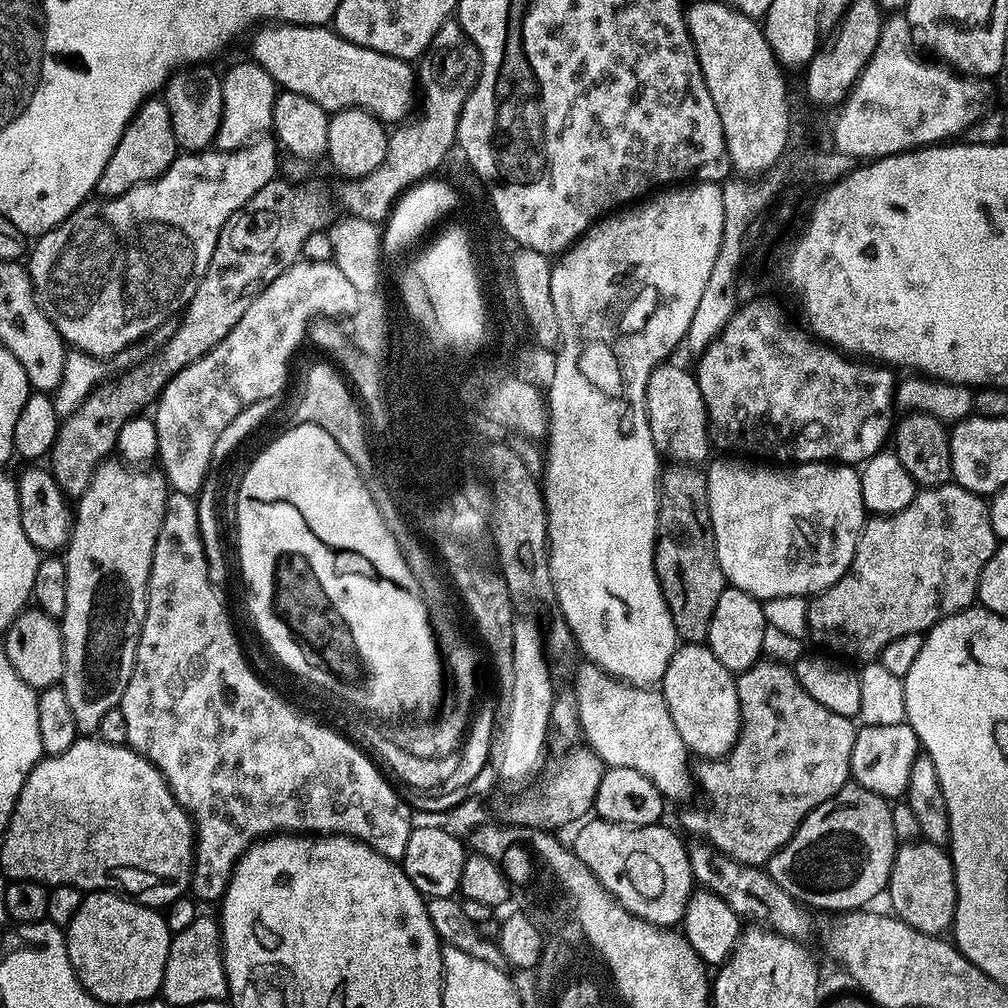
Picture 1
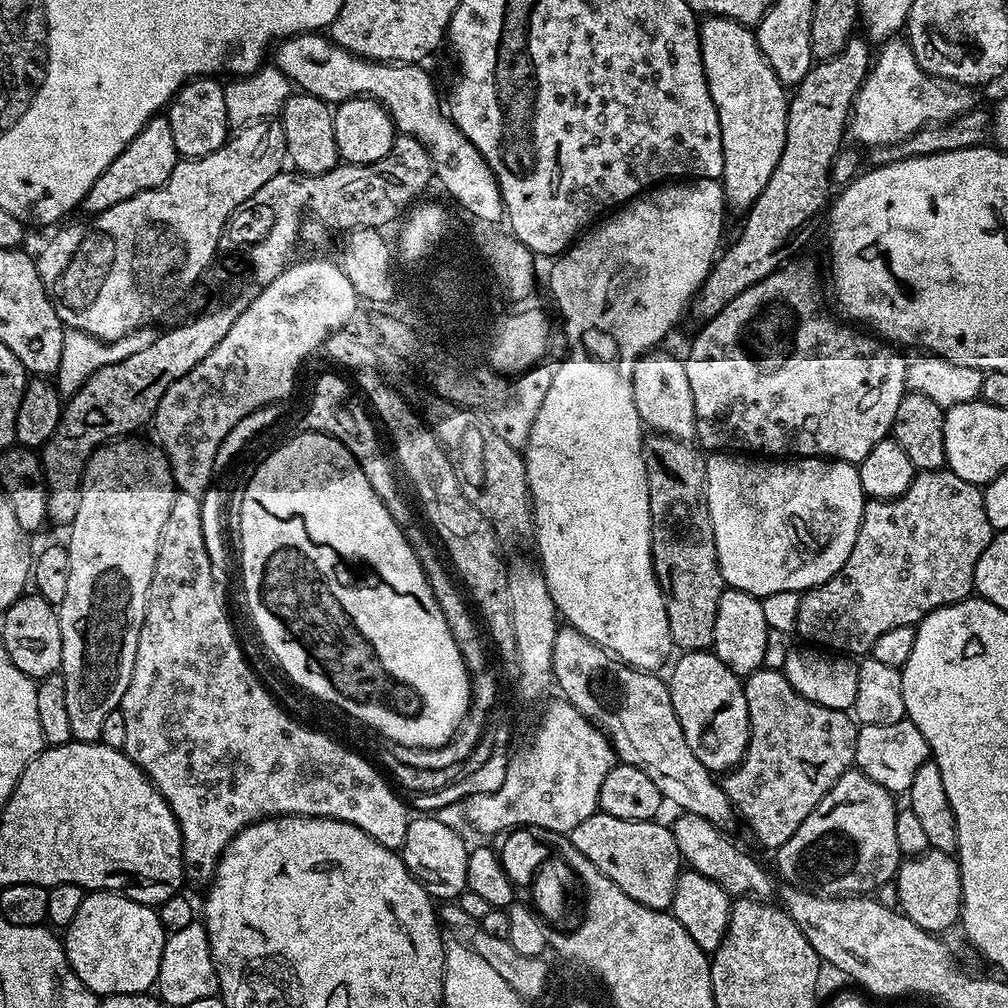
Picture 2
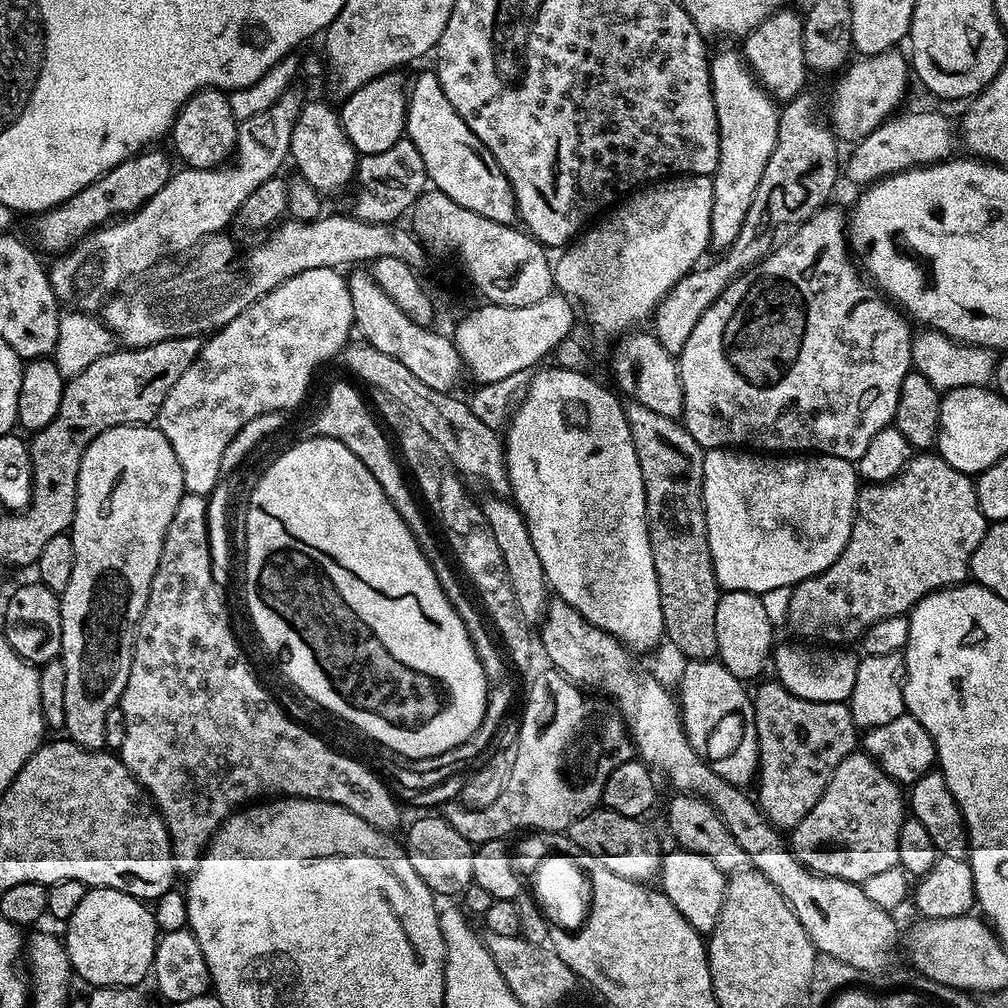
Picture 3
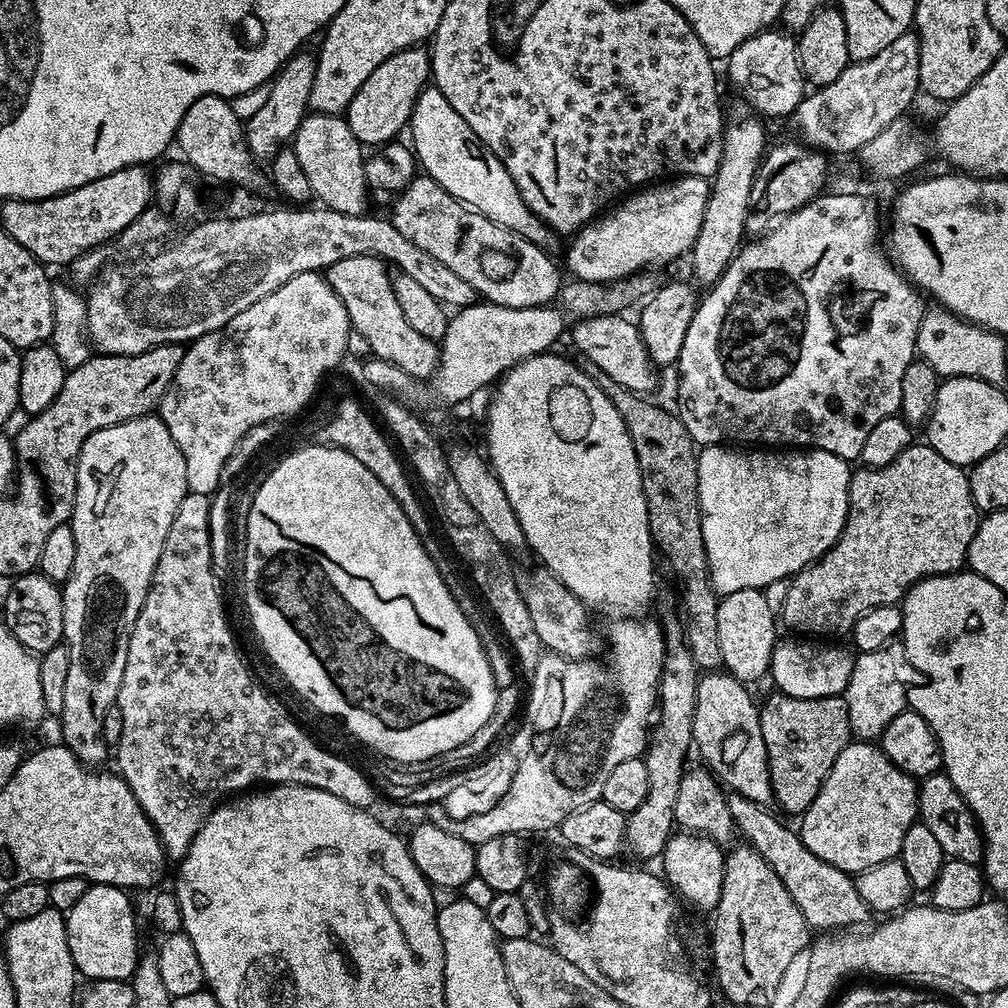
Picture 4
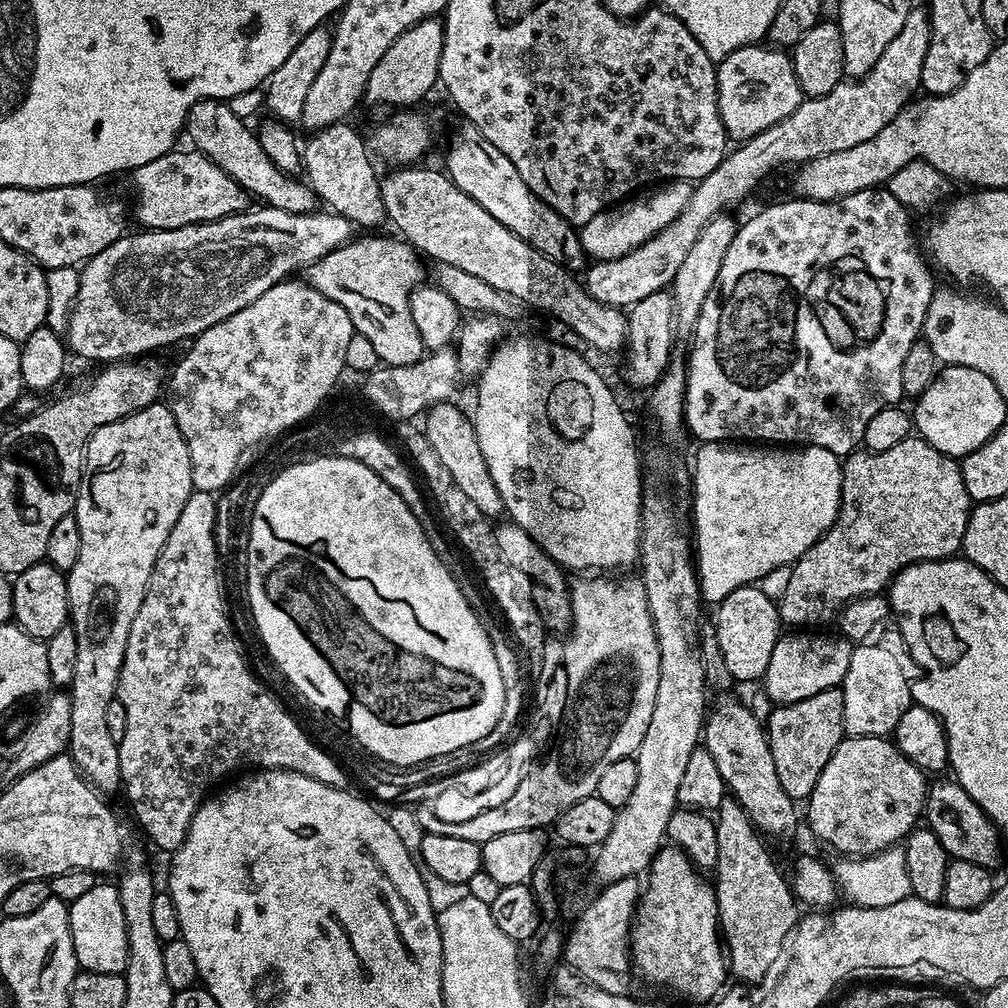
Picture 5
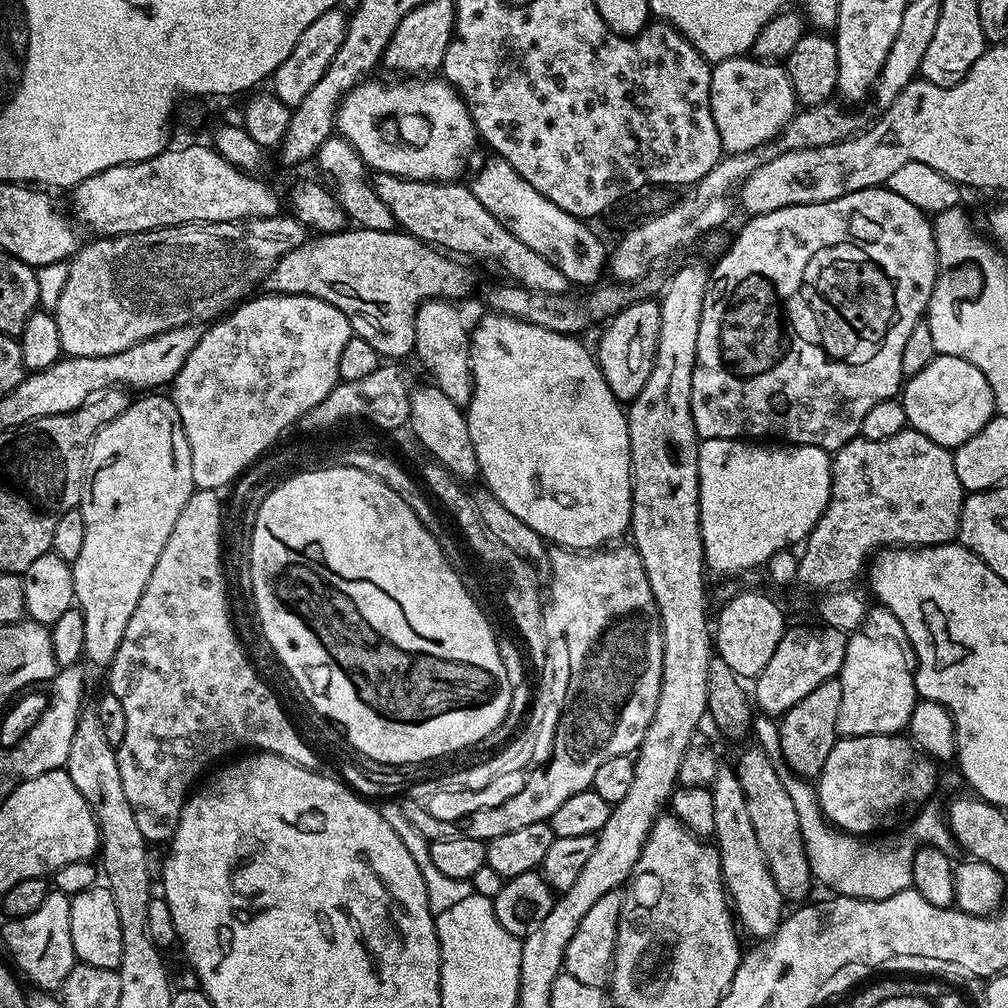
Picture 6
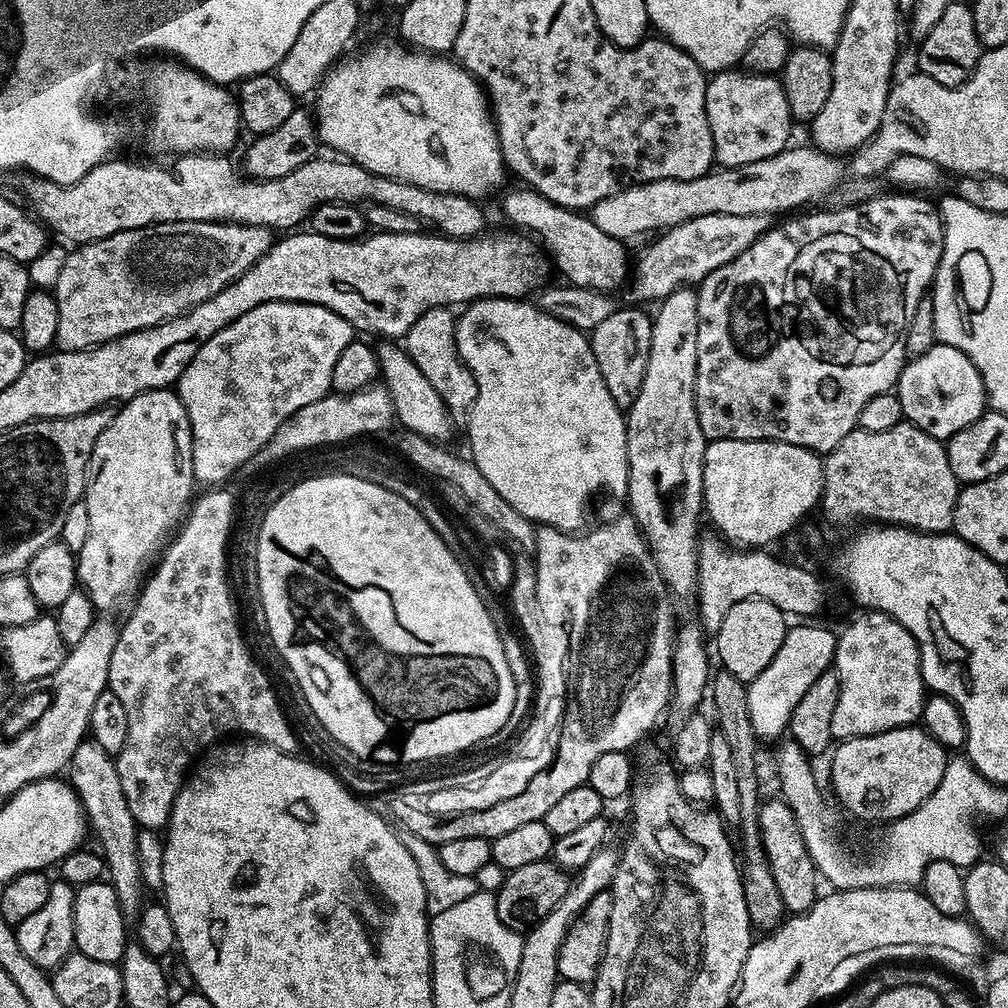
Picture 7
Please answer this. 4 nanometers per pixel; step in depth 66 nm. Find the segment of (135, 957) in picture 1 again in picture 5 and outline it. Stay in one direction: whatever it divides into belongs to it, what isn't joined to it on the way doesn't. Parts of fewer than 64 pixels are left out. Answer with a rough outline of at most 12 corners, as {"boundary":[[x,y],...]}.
{"boundary":[[115,883],[68,905],[81,969],[121,974],[126,914]]}

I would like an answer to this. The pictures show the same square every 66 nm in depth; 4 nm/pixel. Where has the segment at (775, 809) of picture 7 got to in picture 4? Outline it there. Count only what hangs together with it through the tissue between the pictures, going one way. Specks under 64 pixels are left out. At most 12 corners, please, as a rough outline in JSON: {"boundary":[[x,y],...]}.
{"boundary":[[723,670],[696,682],[692,742],[725,789],[773,803],[760,710]]}

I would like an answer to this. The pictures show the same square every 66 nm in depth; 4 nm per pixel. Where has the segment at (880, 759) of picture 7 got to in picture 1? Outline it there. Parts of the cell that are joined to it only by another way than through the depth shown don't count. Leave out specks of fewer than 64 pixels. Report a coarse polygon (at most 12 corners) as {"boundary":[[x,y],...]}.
{"boundary":[[849,782],[766,871],[839,914],[887,889],[892,804]]}

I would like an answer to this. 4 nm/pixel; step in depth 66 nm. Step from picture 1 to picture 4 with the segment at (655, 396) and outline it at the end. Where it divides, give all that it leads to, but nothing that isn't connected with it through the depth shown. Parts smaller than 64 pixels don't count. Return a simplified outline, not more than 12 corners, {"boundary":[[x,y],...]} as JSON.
{"boundary":[[627,315],[590,316],[570,336],[587,363],[652,394],[657,365]]}

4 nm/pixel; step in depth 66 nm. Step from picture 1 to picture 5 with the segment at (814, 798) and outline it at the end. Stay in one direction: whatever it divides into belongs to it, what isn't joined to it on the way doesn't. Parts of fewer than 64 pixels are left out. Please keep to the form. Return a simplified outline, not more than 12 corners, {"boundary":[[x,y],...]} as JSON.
{"boundary":[[843,687],[773,707],[782,790],[807,801],[846,735]]}

